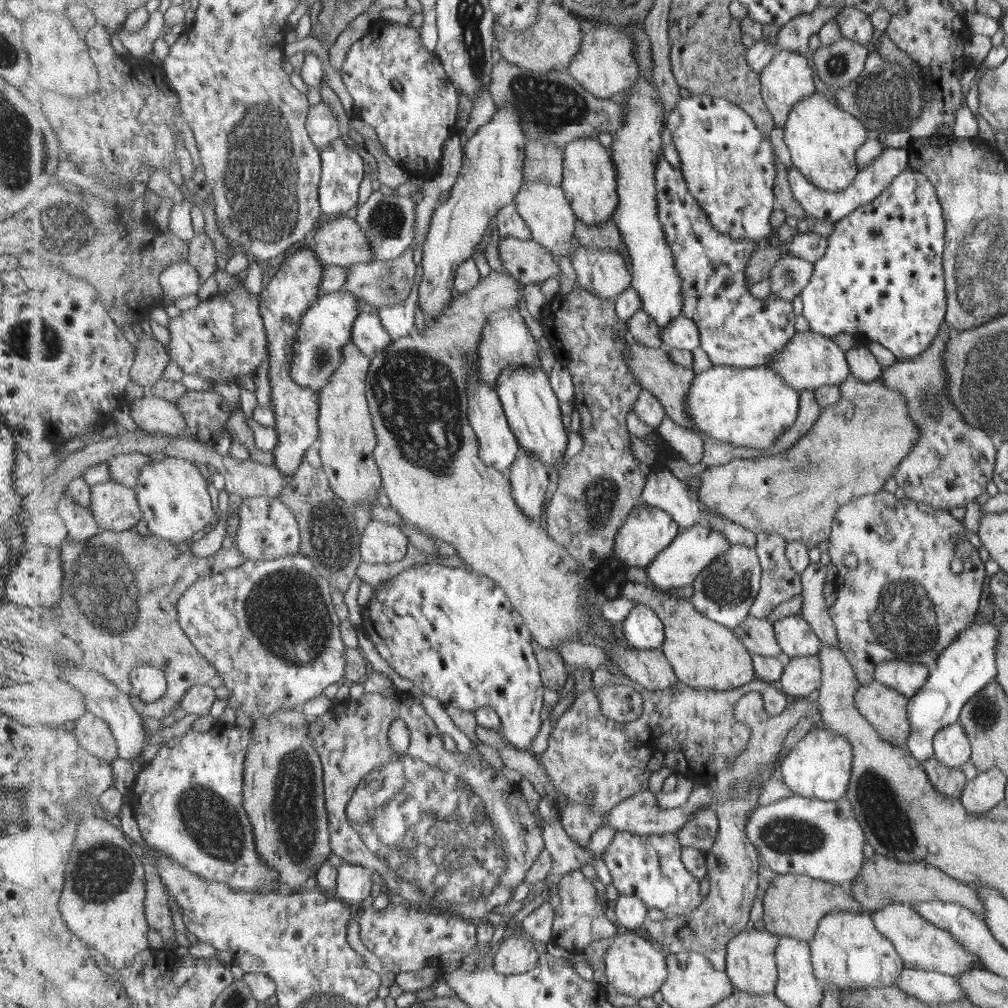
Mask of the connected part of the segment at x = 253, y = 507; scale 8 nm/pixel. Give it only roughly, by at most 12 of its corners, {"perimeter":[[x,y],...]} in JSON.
{"perimeter":[[261,495],[239,506],[237,545],[248,561],[298,554],[291,508]]}

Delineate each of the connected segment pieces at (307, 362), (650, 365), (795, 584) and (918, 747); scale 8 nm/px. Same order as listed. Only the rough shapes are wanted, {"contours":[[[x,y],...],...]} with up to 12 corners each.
{"contours":[[[342,289],[304,315],[290,372],[317,393],[341,365],[361,314]],[[626,335],[625,359],[668,418],[700,434],[688,414],[695,372]],[[757,534],[762,585],[750,615],[771,616],[803,592],[786,555],[788,541]],[[973,622],[939,653],[907,703],[904,749],[933,738],[997,676],[999,630]]]}

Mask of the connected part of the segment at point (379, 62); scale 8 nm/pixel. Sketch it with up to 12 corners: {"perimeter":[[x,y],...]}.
{"perimeter":[[375,20],[342,65],[399,166],[456,133],[459,94],[408,25]]}

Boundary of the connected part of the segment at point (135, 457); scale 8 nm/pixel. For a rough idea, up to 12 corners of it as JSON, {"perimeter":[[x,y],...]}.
{"perimeter":[[118,454],[107,460],[111,479],[131,489],[152,456]]}

